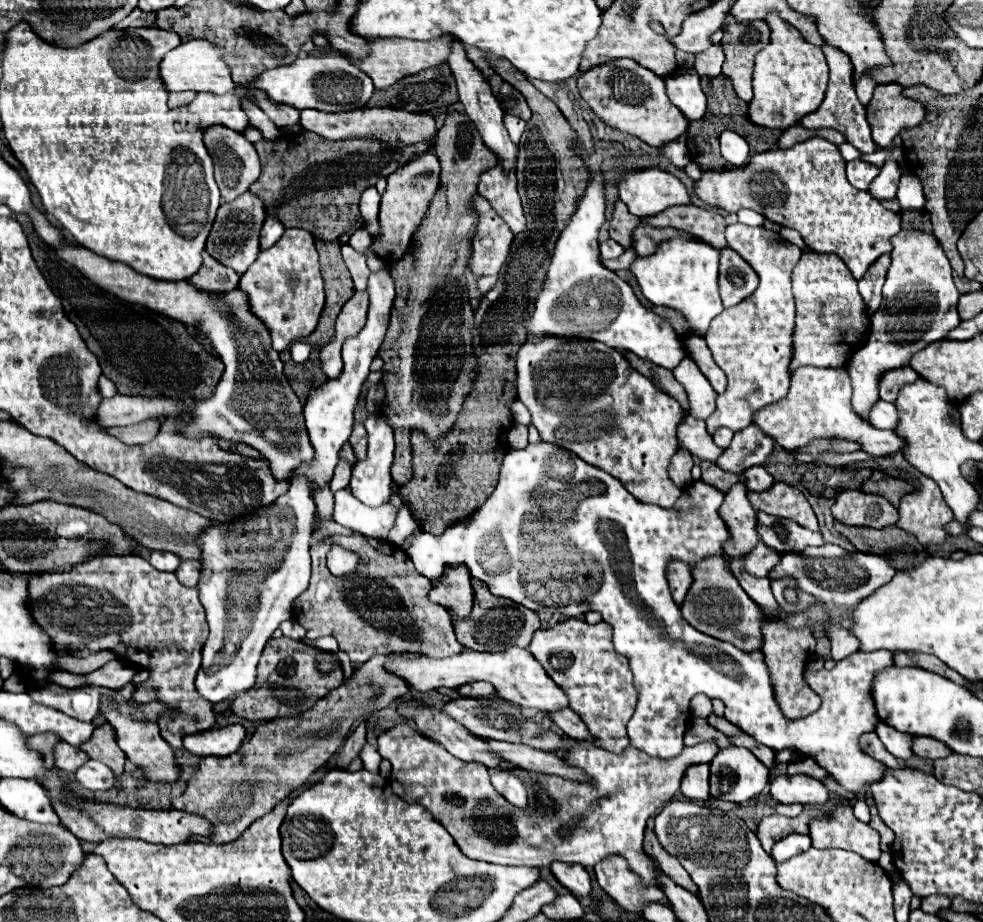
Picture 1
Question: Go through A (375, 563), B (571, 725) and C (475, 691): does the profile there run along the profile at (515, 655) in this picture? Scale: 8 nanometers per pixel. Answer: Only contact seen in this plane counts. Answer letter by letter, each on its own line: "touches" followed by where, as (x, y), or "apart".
A: touches (440, 658)
B: touches (557, 710)
C: touches (481, 680)

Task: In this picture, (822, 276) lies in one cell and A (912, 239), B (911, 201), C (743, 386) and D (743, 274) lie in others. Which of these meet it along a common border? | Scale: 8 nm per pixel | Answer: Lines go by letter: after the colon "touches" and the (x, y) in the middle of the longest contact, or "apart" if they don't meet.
A: touches (857, 348)
B: apart
C: touches (794, 312)
D: apart

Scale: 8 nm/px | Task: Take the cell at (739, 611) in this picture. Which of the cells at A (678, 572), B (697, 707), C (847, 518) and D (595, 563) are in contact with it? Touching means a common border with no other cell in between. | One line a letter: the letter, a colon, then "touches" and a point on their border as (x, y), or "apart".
A: touches (690, 586)
B: apart
C: apart
D: touches (711, 635)

